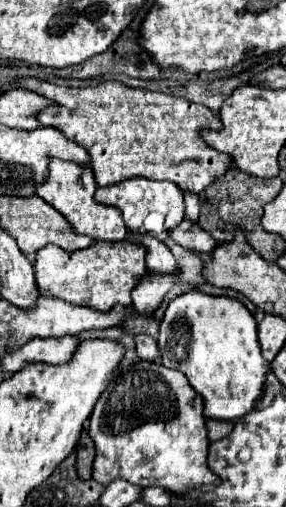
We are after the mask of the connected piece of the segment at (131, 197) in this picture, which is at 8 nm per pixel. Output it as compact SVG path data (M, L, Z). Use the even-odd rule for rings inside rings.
M125 179L125 183L115 183L113 187L99 187L95 193L95 201L103 205L113 205L123 213L123 221L129 231L145 233L143 219L151 211L159 211L165 215L165 229L173 229L183 221L185 203L181 189L171 181L153 181L153 179Z

